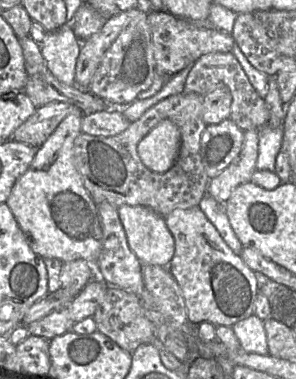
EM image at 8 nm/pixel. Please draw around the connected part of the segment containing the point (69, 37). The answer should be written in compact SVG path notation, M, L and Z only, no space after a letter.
M70 25L49 32L40 44L48 71L60 83L75 86L76 62L81 44Z

